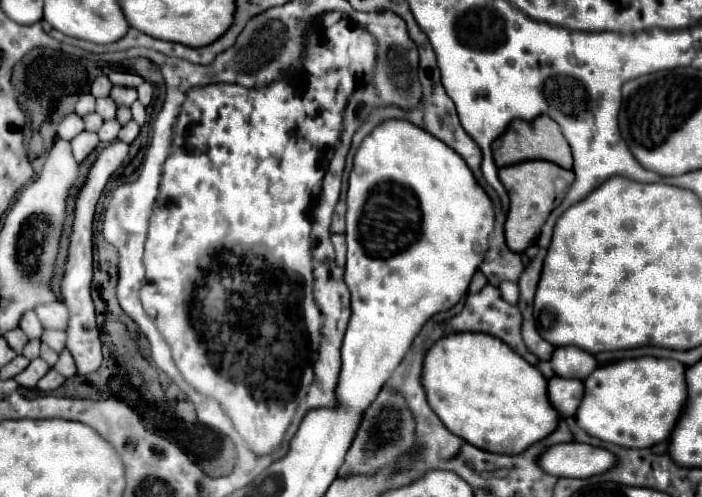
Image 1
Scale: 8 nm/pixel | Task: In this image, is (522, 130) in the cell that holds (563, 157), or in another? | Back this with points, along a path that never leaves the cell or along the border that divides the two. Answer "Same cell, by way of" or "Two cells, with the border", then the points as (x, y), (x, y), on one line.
Same cell, by way of (541, 148)

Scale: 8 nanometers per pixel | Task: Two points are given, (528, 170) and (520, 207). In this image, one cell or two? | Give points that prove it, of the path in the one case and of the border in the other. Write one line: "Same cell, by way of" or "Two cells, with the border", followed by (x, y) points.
Same cell, by way of (524, 189)

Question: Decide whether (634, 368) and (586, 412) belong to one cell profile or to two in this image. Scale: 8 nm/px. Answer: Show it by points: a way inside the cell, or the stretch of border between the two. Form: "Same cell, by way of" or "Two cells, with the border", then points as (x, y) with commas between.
Same cell, by way of (630, 367)

